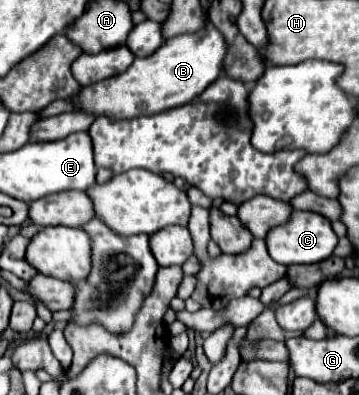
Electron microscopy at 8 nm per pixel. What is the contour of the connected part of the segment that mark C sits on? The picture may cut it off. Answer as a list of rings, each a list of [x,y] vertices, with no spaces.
[[[292,211],[292,217],[286,225],[278,225],[268,231],[266,235],[268,253],[276,263],[292,265],[292,263],[316,263],[324,261],[332,255],[334,247],[338,245],[338,237],[330,227],[330,221],[326,217],[320,217],[318,213],[308,211]]]

